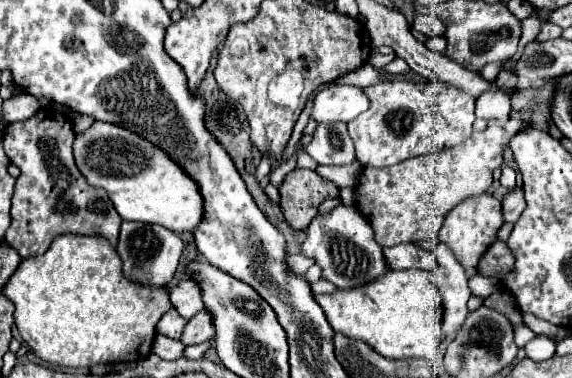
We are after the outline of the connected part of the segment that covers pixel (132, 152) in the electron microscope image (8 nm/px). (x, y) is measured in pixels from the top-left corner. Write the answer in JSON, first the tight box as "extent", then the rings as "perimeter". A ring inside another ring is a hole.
{"extent":[73,122,203,232],"perimeter":[[[93,122],[73,144],[75,164],[91,186],[105,188],[123,220],[159,224],[171,232],[193,230],[203,218],[203,196],[197,182],[155,144],[115,124]]]}

